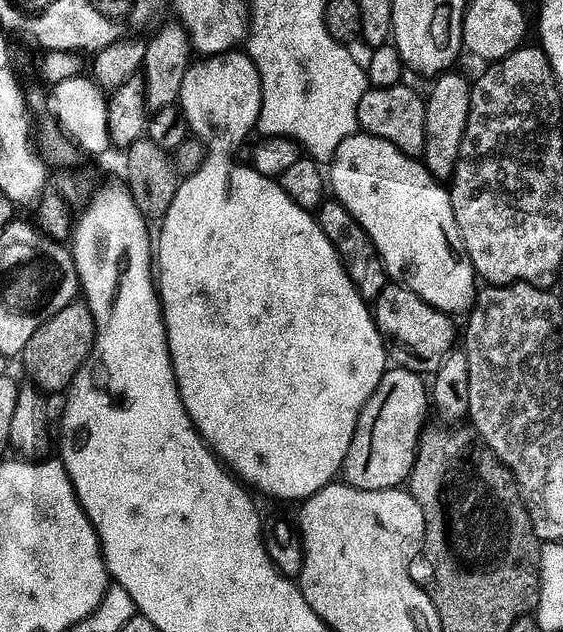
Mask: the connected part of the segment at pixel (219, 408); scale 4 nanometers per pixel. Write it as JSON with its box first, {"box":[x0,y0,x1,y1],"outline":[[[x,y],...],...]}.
{"box":[154,50,390,502],"outline":[[[233,50],[223,56],[209,56],[199,62],[201,64],[193,63],[185,74],[178,108],[183,119],[188,119],[187,127],[191,135],[207,148],[207,156],[203,166],[179,185],[173,205],[159,225],[158,251],[154,256],[154,264],[158,269],[160,302],[164,310],[164,325],[168,328],[168,349],[176,371],[176,384],[180,387],[180,397],[186,406],[188,417],[199,430],[204,443],[245,485],[253,489],[256,487],[258,491],[265,492],[276,500],[303,502],[318,494],[318,490],[333,483],[341,475],[350,442],[356,433],[358,418],[374,390],[378,390],[378,382],[382,382],[384,373],[390,367],[388,352],[384,349],[386,340],[376,328],[376,317],[369,301],[362,299],[358,290],[354,290],[354,282],[350,282],[339,254],[334,250],[330,238],[326,238],[326,234],[316,223],[315,215],[298,207],[281,190],[275,179],[264,177],[247,163],[235,164],[231,160],[232,148],[242,147],[244,139],[259,125],[260,111],[264,105],[262,82],[252,57],[243,51]]]}

